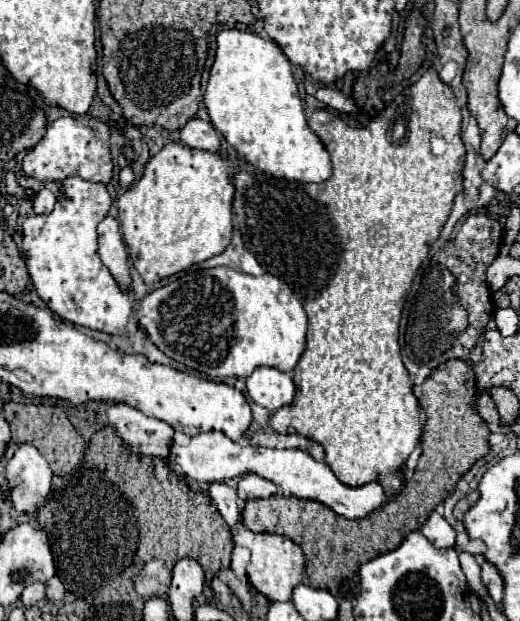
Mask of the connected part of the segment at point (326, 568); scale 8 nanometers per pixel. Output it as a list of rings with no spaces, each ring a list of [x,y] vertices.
[[[447,361],[413,391],[421,409],[427,413],[421,437],[423,453],[415,467],[413,479],[405,483],[399,497],[389,499],[381,509],[375,509],[365,519],[345,519],[319,501],[285,495],[251,499],[243,509],[243,523],[247,523],[251,531],[279,533],[295,539],[295,543],[299,543],[305,551],[311,587],[327,589],[337,599],[353,599],[359,595],[359,567],[377,555],[397,549],[411,531],[417,531],[429,519],[433,507],[443,503],[453,493],[459,477],[463,477],[475,461],[489,453],[491,431],[475,409],[479,391],[475,385],[475,371],[469,361]]]

